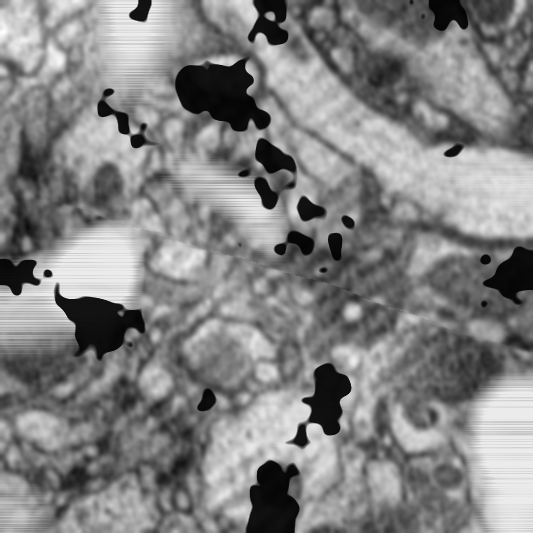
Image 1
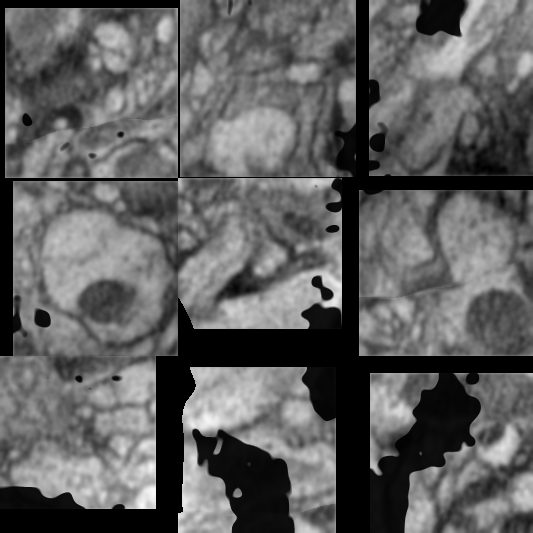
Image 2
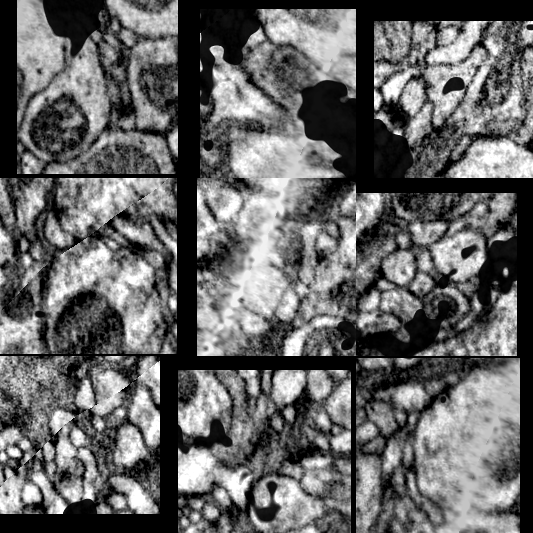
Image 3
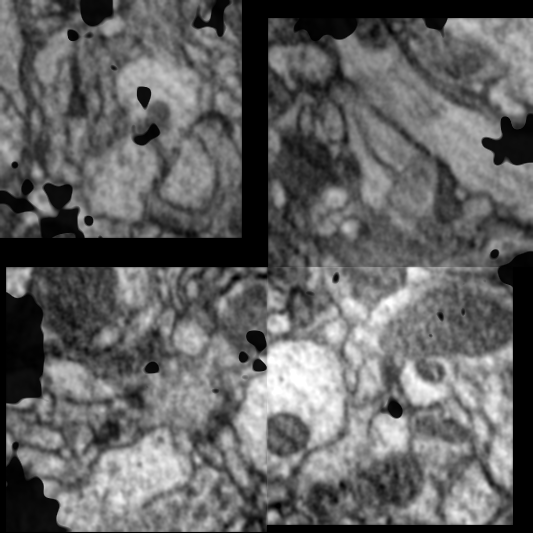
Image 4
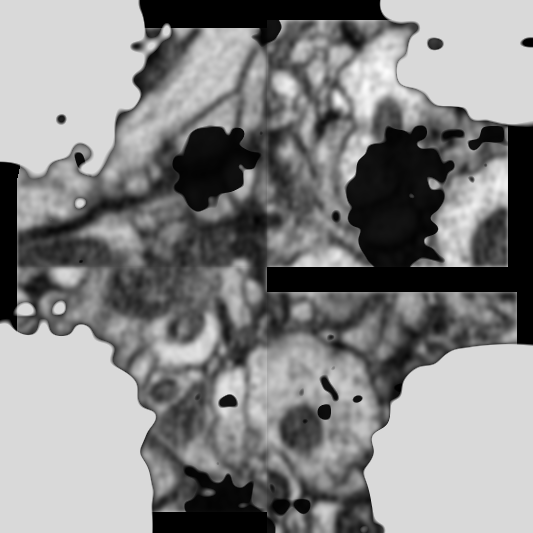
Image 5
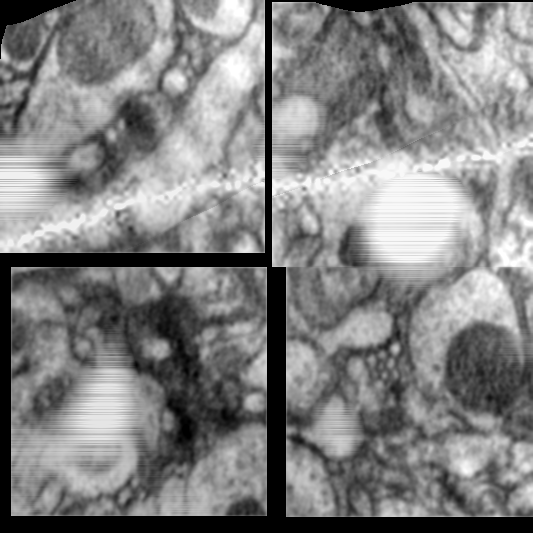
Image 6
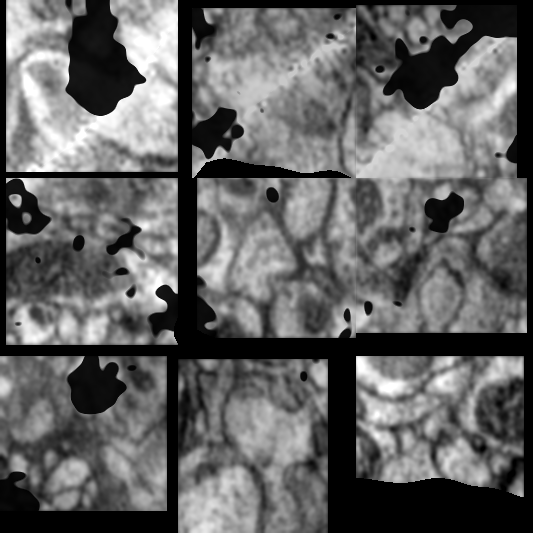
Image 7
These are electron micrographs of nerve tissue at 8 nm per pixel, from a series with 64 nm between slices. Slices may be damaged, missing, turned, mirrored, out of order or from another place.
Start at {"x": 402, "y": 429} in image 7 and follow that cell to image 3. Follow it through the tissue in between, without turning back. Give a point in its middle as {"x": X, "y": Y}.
{"x": 33, "y": 167}

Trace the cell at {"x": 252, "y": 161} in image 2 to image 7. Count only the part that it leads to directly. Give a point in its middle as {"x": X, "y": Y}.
{"x": 273, "y": 438}

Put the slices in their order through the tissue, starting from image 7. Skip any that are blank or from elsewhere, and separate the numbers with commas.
7, 2, 4, 1, 5, 6, 3

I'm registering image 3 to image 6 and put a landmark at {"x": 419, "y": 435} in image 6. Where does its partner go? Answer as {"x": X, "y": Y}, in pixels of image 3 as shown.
{"x": 500, "y": 232}

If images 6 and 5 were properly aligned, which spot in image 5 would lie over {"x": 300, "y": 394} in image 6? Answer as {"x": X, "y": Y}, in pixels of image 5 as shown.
{"x": 339, "y": 300}

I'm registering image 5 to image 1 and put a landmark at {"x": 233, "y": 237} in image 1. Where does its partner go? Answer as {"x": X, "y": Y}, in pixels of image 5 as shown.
{"x": 269, "y": 184}

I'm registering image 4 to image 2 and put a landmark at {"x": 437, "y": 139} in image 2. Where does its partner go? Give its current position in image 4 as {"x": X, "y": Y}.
{"x": 367, "y": 133}

